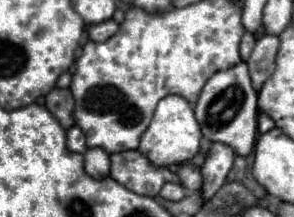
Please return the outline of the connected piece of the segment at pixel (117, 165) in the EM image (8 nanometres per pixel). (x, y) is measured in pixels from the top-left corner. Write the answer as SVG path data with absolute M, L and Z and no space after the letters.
M138 149L114 153L110 155L110 161L110 177L138 195L156 197L164 183L178 181L178 177L168 169L154 167Z

